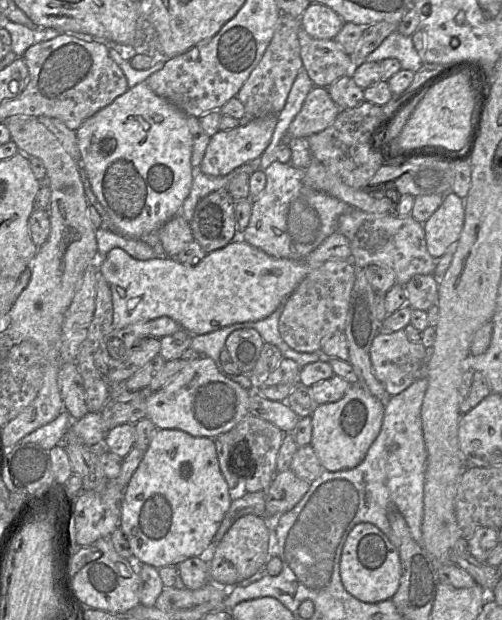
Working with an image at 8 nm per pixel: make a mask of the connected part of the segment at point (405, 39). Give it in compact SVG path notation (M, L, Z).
M397 30L391 33L364 61L381 62L387 58L398 59L402 69L415 73L425 63L413 45L412 36L404 36Z

